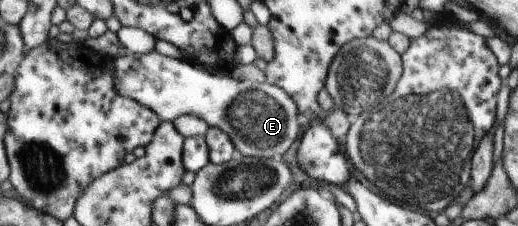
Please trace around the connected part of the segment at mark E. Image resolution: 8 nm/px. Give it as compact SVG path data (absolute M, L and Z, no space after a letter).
M154 51L113 59L114 84L123 97L130 97L154 110L162 121L175 121L184 115L196 115L209 127L221 129L238 149L242 157L279 159L281 154L293 144L297 136L295 112L298 112L291 96L281 88L264 82L258 84L247 80L233 80L228 74L210 74L201 65L191 60L175 59Z

